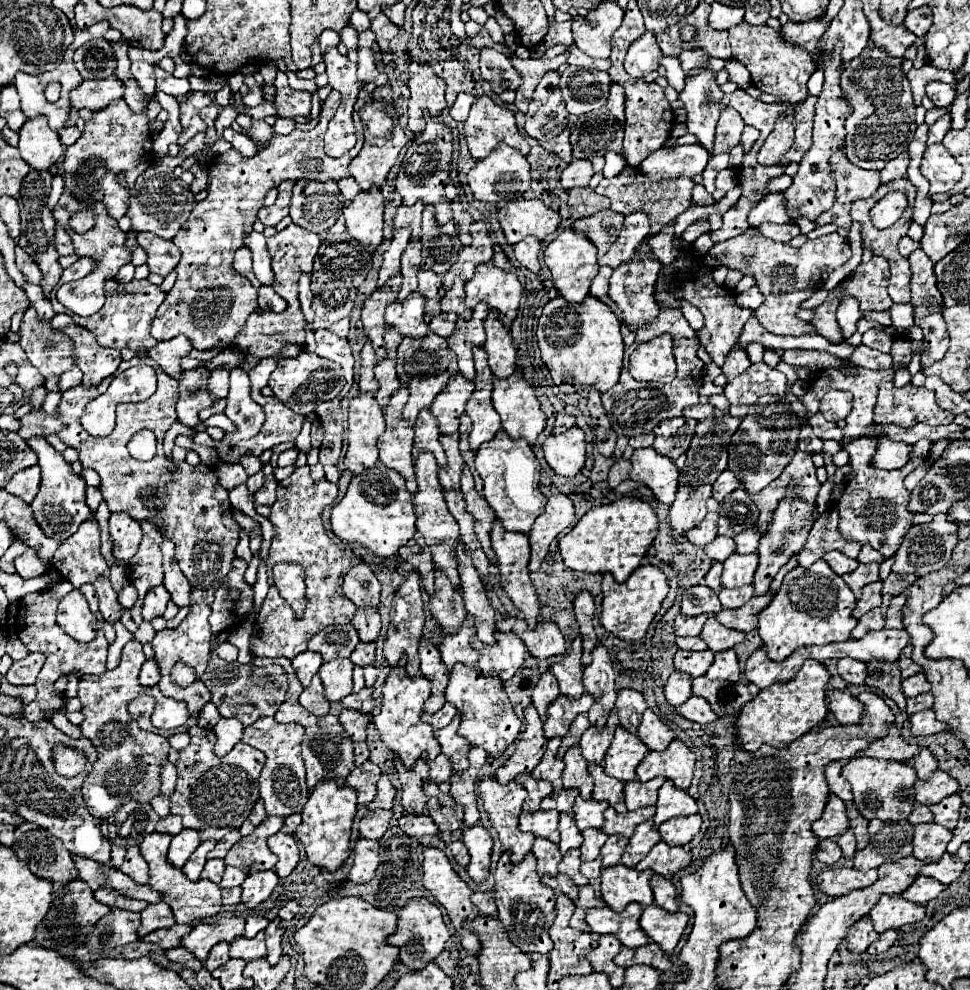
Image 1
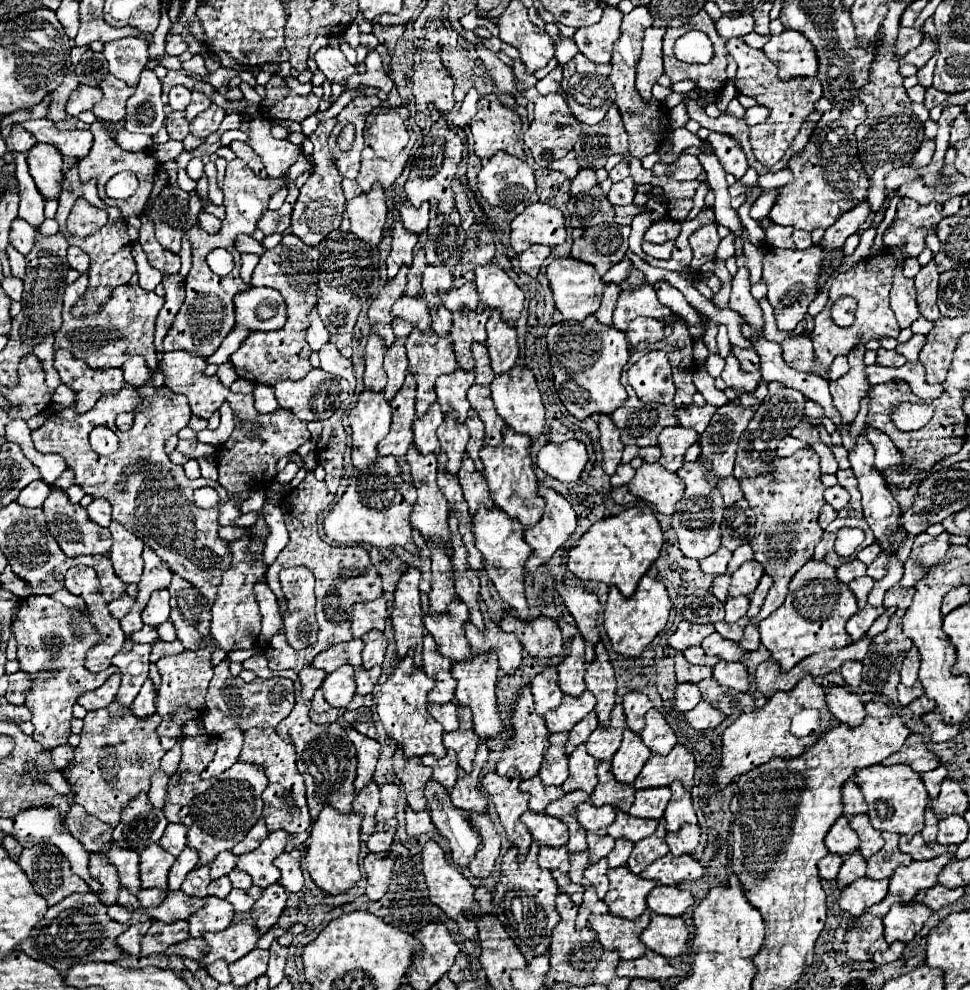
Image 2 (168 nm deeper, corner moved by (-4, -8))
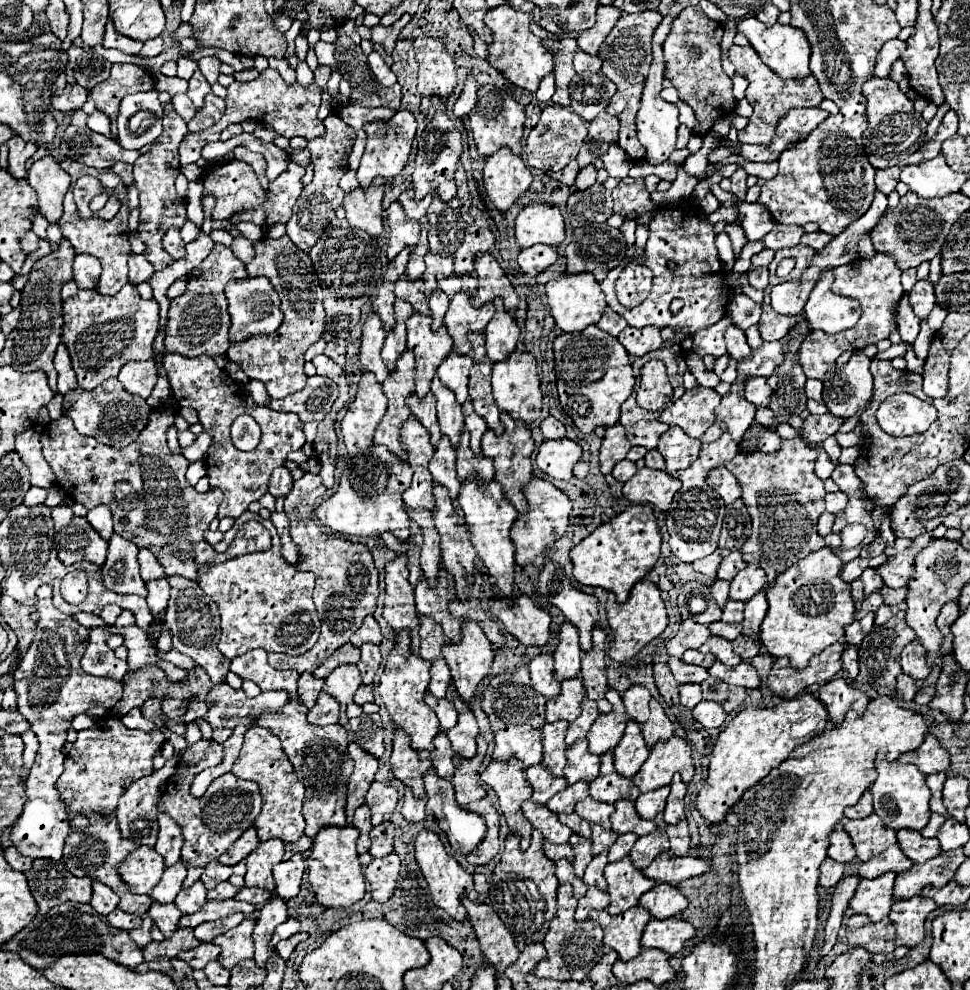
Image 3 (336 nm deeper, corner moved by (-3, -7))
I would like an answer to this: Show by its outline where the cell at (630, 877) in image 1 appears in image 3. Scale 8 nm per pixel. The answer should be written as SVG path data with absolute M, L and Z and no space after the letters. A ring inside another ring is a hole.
M629 857L615 863L607 863L605 879L609 883L611 895L611 903L607 907L609 915L617 915L635 907L639 903L639 897L655 887L653 879L647 879L641 869L631 863Z

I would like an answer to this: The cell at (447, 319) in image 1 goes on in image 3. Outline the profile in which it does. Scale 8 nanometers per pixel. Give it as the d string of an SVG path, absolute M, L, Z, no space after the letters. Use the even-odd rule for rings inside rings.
M435 289L433 295L429 297L429 307L431 307L431 319L433 319L433 331L437 331L443 325L443 317L449 307L449 297L441 291Z

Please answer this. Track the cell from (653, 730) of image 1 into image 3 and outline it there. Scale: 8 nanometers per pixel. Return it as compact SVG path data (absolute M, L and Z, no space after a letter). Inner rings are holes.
M655 699L651 701L651 717L643 725L643 735L645 735L647 747L653 747L657 741L665 741L673 735L673 725L665 715L663 707Z

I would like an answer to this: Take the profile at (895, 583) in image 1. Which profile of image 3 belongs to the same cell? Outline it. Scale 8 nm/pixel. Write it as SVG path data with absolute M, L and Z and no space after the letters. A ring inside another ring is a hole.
M885 587L881 591L881 595L885 599L885 605L897 605L897 603L901 603L905 599L907 587L901 587L901 589L889 589L889 587Z

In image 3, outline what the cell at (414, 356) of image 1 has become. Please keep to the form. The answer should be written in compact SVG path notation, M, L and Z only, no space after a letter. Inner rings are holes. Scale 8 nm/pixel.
M413 313L407 321L407 349L413 351L415 355L415 391L419 397L425 397L429 393L431 387L431 379L435 377L437 367L441 365L441 361L451 353L453 349L453 339L451 335L445 331L445 325L439 327L437 331L431 331L431 317L425 315L417 315Z

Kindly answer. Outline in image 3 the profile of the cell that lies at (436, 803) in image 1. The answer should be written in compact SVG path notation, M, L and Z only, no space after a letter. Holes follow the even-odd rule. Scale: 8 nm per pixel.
M429 769L423 779L427 791L427 813L433 813L455 851L473 851L485 839L485 821L481 815L463 809L455 801L451 781L437 777L433 769Z

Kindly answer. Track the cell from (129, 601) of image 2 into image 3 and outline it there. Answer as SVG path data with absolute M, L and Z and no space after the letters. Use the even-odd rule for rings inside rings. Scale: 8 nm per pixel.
M105 605L105 607L103 607L103 611L99 613L99 617L101 617L105 623L113 625L113 623L115 623L115 619L119 617L119 613L121 613L121 607L117 607L117 605Z

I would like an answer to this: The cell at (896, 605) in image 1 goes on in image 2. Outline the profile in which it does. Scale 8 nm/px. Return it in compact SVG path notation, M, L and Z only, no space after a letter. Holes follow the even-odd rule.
M896 610L894 616L890 618L890 624L886 628L886 632L878 634L876 638L872 638L872 646L870 646L870 654L864 658L862 666L862 684L860 690L862 692L872 692L872 694L882 694L886 696L890 702L894 702L894 706L900 706L896 700L896 686L900 682L900 668L902 668L902 660L906 658L906 652L912 648L912 640L904 636L902 632L902 616L904 610Z

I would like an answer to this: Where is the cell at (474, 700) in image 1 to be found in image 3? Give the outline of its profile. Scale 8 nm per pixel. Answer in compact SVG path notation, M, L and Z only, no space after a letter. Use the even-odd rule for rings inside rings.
M465 619L461 625L461 641L445 643L443 657L451 669L457 693L463 701L471 701L477 685L489 673L493 663L493 647L481 627Z

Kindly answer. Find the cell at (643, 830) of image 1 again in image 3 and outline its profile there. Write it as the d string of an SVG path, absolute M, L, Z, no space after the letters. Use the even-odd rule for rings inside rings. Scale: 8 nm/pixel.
M657 815L653 821L655 821L655 825L657 825L659 829L655 829L655 831L649 833L649 835L639 837L637 843L635 843L633 849L631 849L631 861L633 861L633 865L639 867L639 869L645 869L659 853L669 851L669 841L667 841L667 833L665 833L663 815Z

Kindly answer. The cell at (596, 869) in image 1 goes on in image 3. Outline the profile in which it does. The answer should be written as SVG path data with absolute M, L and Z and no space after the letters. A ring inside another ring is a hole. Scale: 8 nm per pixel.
M607 851L595 855L593 861L589 863L589 867L585 869L583 881L585 881L587 885L595 885L595 887L599 887L601 891L605 891L605 889L607 889L607 881L605 881L605 877L603 877L603 869L605 869L607 863L609 863L609 861L607 861Z

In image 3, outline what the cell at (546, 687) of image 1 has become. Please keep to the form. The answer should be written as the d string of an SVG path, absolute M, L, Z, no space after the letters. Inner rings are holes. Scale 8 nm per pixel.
M537 655L531 663L531 681L533 687L545 695L545 699L553 699L559 695L559 681L553 677L553 657L551 655Z

